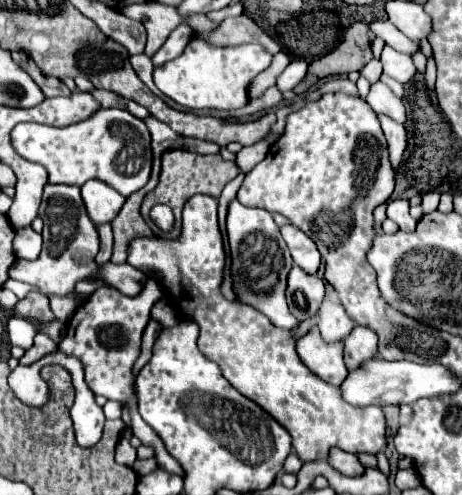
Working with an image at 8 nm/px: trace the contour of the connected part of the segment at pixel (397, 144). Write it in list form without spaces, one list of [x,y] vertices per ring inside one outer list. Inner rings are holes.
[[[377,114],[379,122],[381,122],[381,128],[385,132],[385,138],[389,142],[389,154],[391,154],[391,164],[397,172],[399,164],[401,164],[401,158],[403,158],[403,150],[407,146],[407,134],[405,134],[405,128],[403,124],[395,122],[393,118],[385,116],[385,114]]]

